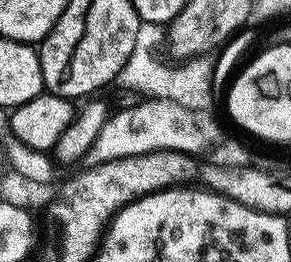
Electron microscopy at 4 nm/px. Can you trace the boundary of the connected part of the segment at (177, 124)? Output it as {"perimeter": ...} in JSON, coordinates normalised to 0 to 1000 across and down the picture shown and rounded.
{"perimeter":[[[509,374],[481,385],[471,401],[378,435],[306,573],[299,607],[313,630],[546,573],[615,576],[667,599],[698,599],[718,576],[701,603],[722,611],[732,569],[808,561],[825,546],[766,515],[722,420],[663,420],[581,378]]]}

